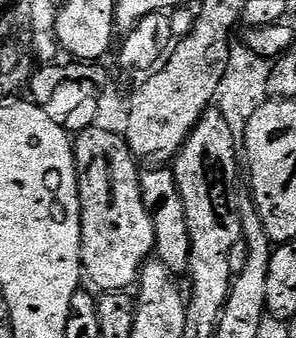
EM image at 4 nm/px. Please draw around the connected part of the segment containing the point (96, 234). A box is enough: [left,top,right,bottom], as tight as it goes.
[73,127,154,293]

